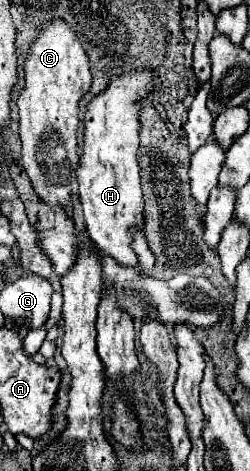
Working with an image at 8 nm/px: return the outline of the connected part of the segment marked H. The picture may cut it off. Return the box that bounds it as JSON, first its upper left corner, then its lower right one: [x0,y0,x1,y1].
[77,70,153,266]

